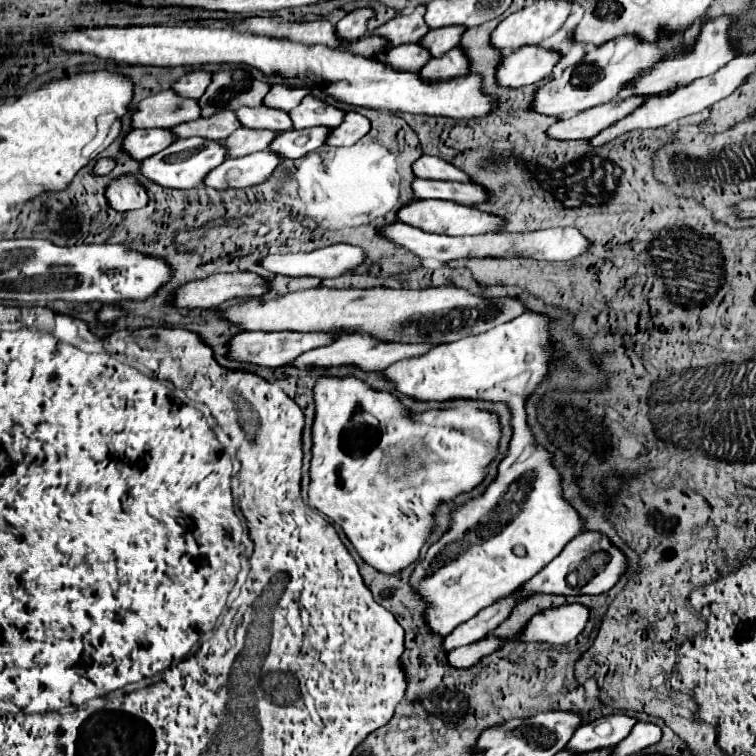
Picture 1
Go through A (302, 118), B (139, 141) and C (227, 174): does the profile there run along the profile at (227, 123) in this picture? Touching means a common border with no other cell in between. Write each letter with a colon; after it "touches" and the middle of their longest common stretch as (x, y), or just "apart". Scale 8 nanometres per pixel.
A: apart
B: touches (174, 133)
C: apart

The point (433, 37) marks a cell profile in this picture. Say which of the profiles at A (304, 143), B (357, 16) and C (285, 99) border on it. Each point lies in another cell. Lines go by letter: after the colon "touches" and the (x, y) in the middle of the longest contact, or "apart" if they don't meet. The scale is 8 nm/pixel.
A: apart
B: apart
C: apart

